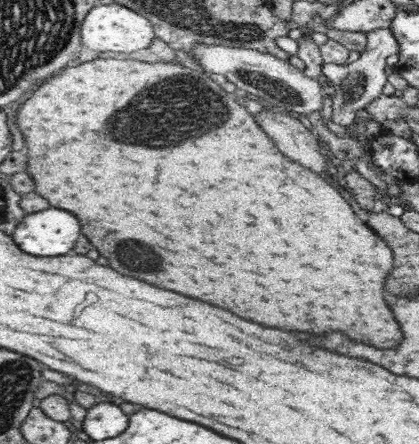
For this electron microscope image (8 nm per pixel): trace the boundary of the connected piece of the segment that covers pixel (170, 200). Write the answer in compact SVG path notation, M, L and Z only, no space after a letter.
M117 56L117 57L99 57L92 59L91 61L84 61L82 65L76 65L76 67L66 67L62 71L58 71L56 75L52 75L46 83L42 83L16 111L16 127L20 129L22 137L24 137L24 143L26 143L26 157L28 157L28 163L26 163L26 173L28 173L30 179L34 181L33 192L38 195L42 195L50 207L54 209L64 209L64 211L70 211L82 225L82 233L88 237L88 241L92 243L92 247L96 247L96 251L102 255L102 257L108 257L110 259L110 267L118 267L118 273L122 275L132 275L132 277L138 277L138 279L144 279L146 283L154 283L158 287L166 287L170 291L178 291L182 295L190 295L190 297L196 297L196 299L202 299L206 303L212 303L216 307L222 307L222 309L228 309L232 313L236 313L238 317L244 317L244 319L250 319L250 321L256 321L256 323L264 323L264 325L270 325L270 327L284 327L284 329L300 329L300 331L330 331L330 329L342 329L344 333L348 333L352 339L358 339L362 343L370 343L370 345L376 345L376 347L394 347L396 345L396 339L402 339L402 333L398 331L398 323L394 321L392 313L388 311L384 299L382 299L382 285L384 285L384 275L390 271L390 263L392 263L393 255L391 254L390 248L365 224L364 221L360 220L352 209L340 196L340 193L332 184L328 184L322 177L318 176L318 173L309 170L302 165L298 165L296 161L290 161L288 157L284 157L278 149L276 149L275 143L264 134L264 131L260 129L257 124L255 117L252 113L249 113L243 106L241 101L237 102L234 100L218 83L214 82L204 69L195 67L192 64L176 61L172 63L164 62L152 62L152 63L140 63L140 61L133 60L131 57Z

